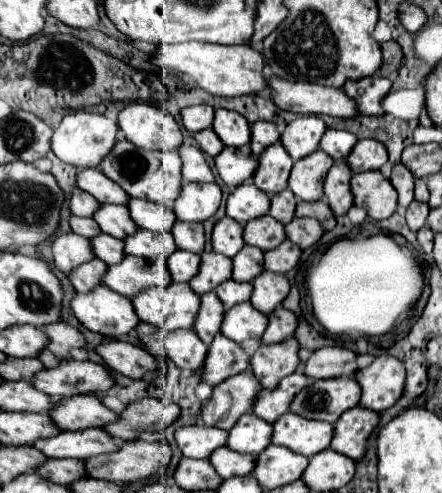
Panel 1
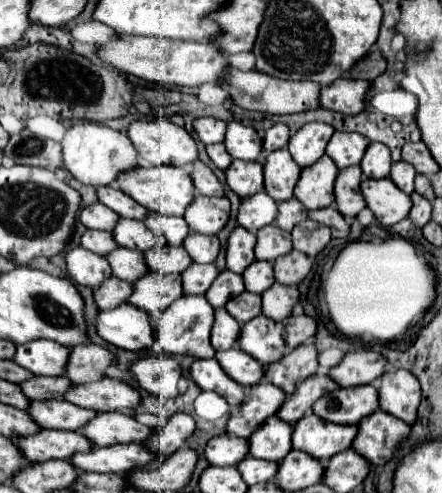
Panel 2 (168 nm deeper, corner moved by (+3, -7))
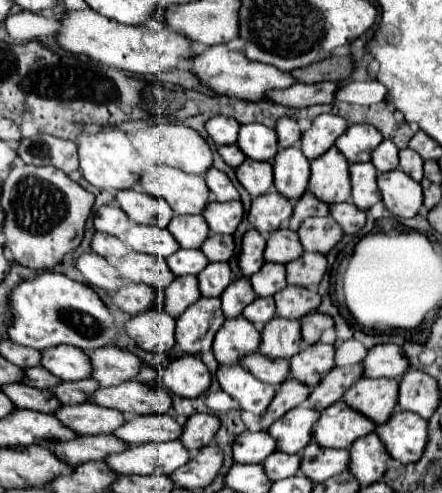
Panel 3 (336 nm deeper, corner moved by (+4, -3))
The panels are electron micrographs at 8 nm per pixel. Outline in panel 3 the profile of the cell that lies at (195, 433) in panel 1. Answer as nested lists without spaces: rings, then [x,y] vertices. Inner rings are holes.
[[[245,431],[233,443],[233,457],[237,463],[261,463],[275,451],[277,451],[277,443],[267,431],[261,433]]]

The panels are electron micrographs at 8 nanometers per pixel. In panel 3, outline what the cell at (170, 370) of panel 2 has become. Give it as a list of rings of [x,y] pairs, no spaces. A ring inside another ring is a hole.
[[[185,355],[171,361],[169,367],[161,371],[161,383],[167,391],[195,399],[211,387],[211,373],[205,363],[195,355]]]

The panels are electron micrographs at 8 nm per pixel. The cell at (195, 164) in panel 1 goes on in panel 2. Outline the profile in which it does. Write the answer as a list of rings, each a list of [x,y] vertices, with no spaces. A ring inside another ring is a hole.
[[[194,161],[190,167],[190,177],[194,183],[196,193],[200,195],[214,195],[214,197],[222,197],[224,189],[220,185],[220,181],[216,179],[216,175],[212,173],[212,169],[208,169],[202,161]]]

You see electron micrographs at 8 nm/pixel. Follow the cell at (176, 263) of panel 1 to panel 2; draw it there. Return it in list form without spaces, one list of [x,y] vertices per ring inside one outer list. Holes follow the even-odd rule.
[[[192,263],[186,271],[180,273],[182,277],[182,289],[184,293],[194,293],[194,295],[204,295],[210,283],[214,281],[214,275],[218,275],[218,269],[214,265],[200,265]]]

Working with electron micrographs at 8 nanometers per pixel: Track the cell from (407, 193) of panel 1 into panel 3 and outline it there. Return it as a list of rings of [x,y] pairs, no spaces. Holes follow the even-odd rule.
[[[401,149],[399,151],[399,161],[401,161],[401,169],[409,177],[413,177],[417,181],[423,179],[423,159],[421,159],[421,155],[417,151],[413,151],[413,149]]]

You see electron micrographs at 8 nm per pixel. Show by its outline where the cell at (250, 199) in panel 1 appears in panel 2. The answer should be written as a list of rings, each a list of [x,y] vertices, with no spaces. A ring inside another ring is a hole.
[[[260,191],[240,201],[236,223],[248,231],[258,231],[260,227],[266,227],[274,221],[276,211],[276,201],[270,199],[270,195],[266,195],[264,191]]]

